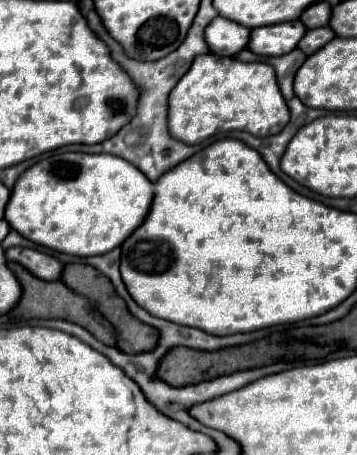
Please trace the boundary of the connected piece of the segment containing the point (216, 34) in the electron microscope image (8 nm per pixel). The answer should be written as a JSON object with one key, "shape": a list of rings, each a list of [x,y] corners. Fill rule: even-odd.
{"shape":[[[216,17],[204,31],[210,53],[220,57],[232,57],[240,49],[244,49],[248,43],[248,35],[250,35],[248,27],[228,21],[224,17]]]}

